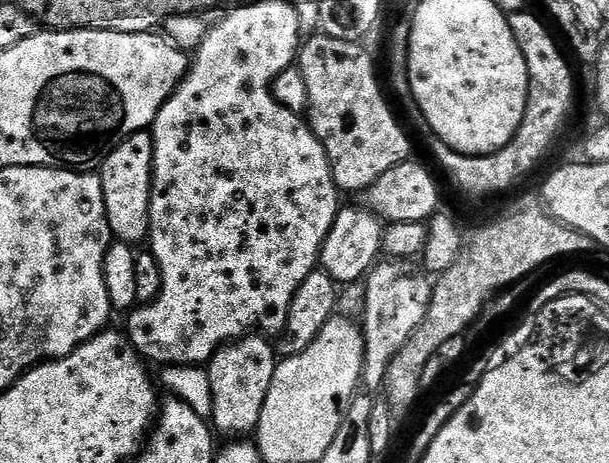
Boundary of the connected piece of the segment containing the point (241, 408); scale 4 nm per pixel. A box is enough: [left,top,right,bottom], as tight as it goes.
[206,333,277,437]

